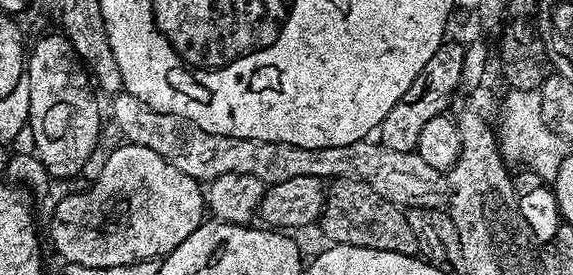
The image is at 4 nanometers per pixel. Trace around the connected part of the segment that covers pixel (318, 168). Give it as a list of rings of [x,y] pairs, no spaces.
[[[124,91],[112,94],[108,101],[108,120],[109,117],[113,120],[114,127],[125,136],[122,138],[128,144],[147,147],[147,151],[155,151],[155,155],[167,159],[167,163],[171,163],[171,167],[179,167],[179,171],[183,171],[183,175],[191,175],[196,181],[202,183],[208,183],[215,180],[219,175],[227,175],[228,173],[251,175],[263,182],[266,187],[275,183],[287,183],[287,179],[300,179],[303,175],[322,179],[346,177],[347,179],[367,183],[375,195],[390,201],[392,205],[405,209],[439,209],[447,201],[449,183],[446,174],[442,170],[430,167],[415,151],[412,153],[391,151],[390,149],[384,149],[379,143],[373,142],[372,145],[372,140],[369,139],[347,143],[343,147],[308,149],[307,147],[295,147],[287,141],[256,141],[250,137],[224,137],[223,135],[207,133],[198,128],[197,125],[191,124],[190,121],[184,121],[181,117],[152,109],[149,105],[142,104],[137,97],[133,97]]]

